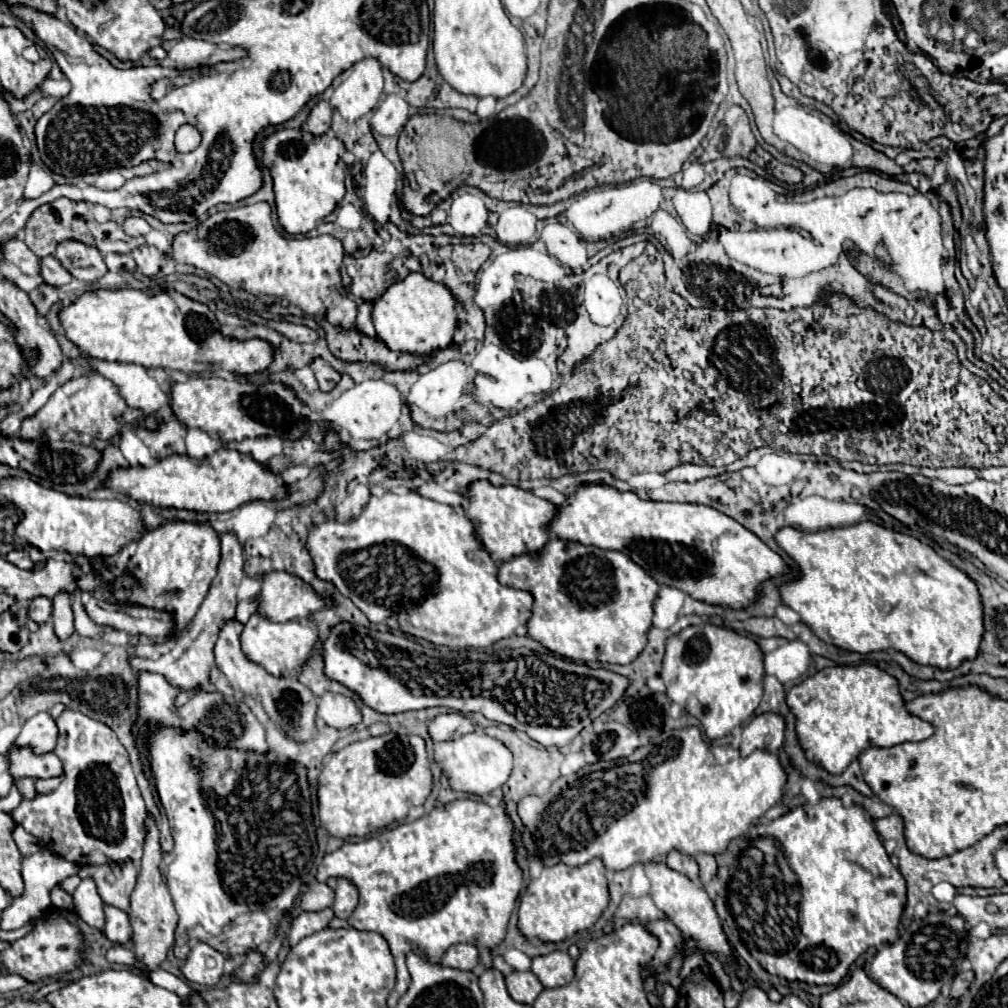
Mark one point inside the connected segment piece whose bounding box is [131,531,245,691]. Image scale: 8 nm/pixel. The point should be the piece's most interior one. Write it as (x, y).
(187, 665)

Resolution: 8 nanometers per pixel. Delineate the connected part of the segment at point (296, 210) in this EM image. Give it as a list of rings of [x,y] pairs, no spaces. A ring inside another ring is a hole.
[[[281,129],[263,141],[263,161],[275,179],[277,215],[283,229],[291,235],[305,235],[319,225],[345,197],[345,171],[341,159],[345,145],[335,135],[311,135],[297,129]]]

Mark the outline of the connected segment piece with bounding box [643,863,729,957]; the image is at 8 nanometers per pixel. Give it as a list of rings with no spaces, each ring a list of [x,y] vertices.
[[[643,863],[643,869],[651,881],[651,899],[667,915],[667,919],[673,921],[681,929],[683,937],[695,939],[701,949],[709,949],[711,953],[715,953],[719,957],[727,957],[729,943],[723,935],[715,905],[709,899],[709,895],[705,893],[705,889],[697,887],[691,879],[687,879],[687,875],[669,869],[667,863]]]

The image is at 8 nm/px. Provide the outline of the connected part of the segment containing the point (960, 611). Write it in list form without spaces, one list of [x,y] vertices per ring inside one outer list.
[[[863,521],[817,533],[783,527],[777,531],[775,541],[799,567],[799,579],[779,587],[781,601],[797,611],[801,621],[821,641],[855,653],[885,651],[893,647],[919,665],[935,665],[939,669],[953,669],[961,661],[977,655],[983,637],[983,607],[977,585],[919,539],[873,521]]]

